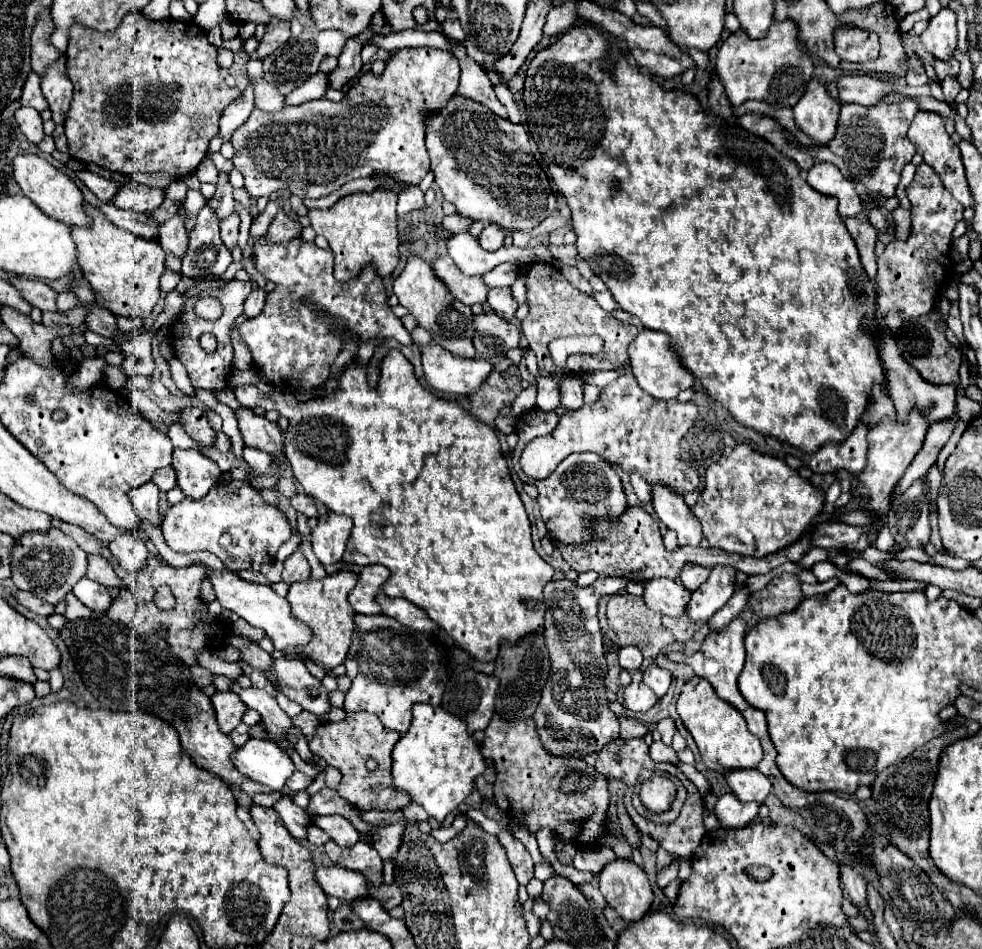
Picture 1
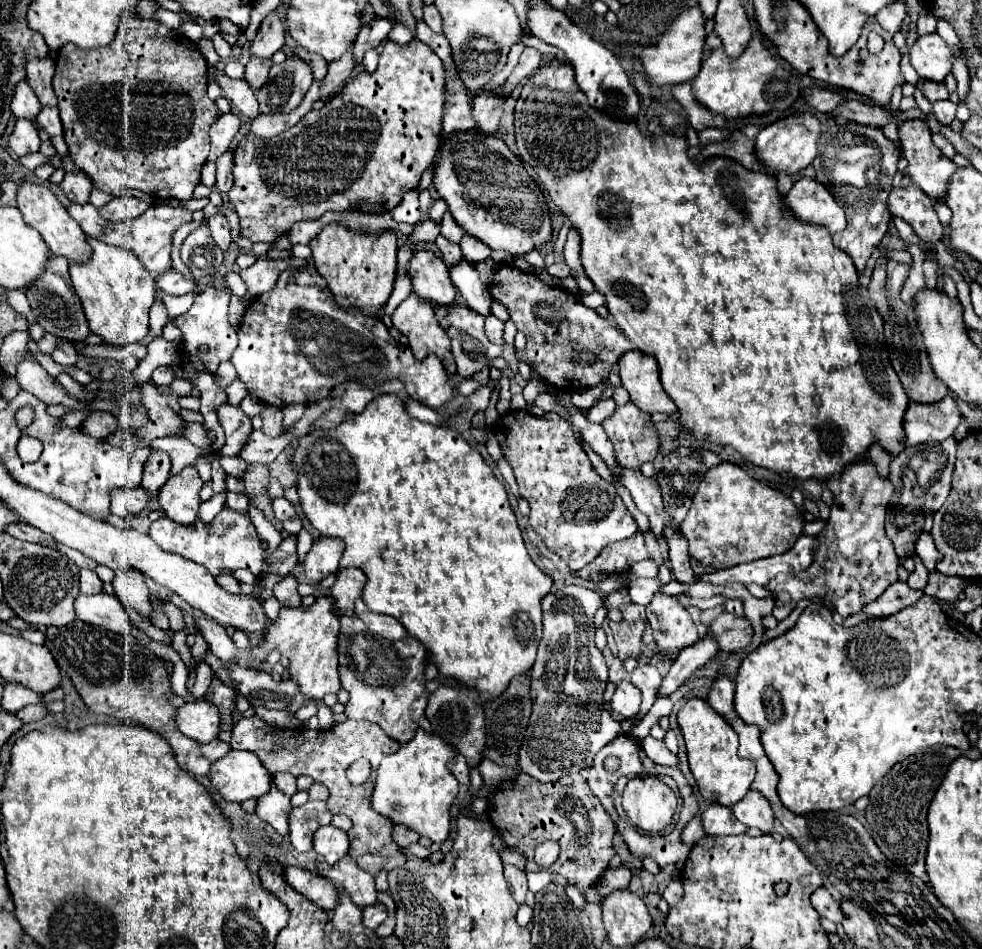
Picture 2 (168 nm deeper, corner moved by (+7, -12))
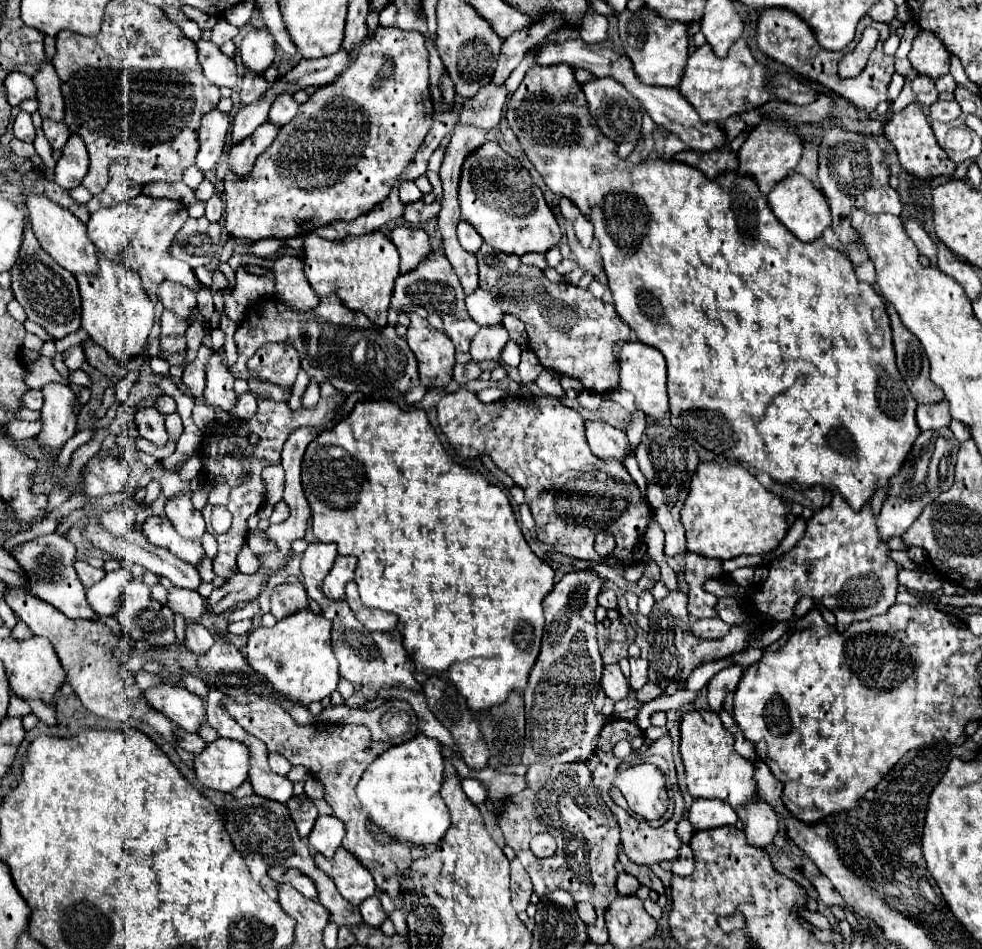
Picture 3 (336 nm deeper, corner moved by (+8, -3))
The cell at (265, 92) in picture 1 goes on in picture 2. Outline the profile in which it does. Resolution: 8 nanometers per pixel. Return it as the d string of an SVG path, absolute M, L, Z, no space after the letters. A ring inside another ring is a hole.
M214 66L208 68L208 80L216 82L222 90L224 96L246 116L246 118L256 118L260 114L258 110L258 102L256 102L256 94L254 90L244 82L244 80L236 80L236 78L228 78L224 72L216 70Z

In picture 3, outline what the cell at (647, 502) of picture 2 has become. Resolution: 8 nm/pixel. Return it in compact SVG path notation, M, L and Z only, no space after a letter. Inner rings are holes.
M587 421L585 435L593 455L599 459L615 459L623 463L627 453L631 453L629 439L623 429L615 429L601 421Z

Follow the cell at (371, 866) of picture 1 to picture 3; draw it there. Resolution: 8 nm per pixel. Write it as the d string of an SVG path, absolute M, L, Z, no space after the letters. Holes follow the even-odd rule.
M339 847L335 857L329 861L321 853L315 853L315 865L325 871L337 885L339 893L353 905L361 905L367 897L373 897L377 887L373 875L355 859L349 851Z

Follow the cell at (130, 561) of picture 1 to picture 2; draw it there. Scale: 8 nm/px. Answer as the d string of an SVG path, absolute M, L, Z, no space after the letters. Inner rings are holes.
M116 570L114 576L114 590L116 596L124 606L134 608L144 620L152 622L152 604L150 604L150 592L144 584L144 576L138 570Z

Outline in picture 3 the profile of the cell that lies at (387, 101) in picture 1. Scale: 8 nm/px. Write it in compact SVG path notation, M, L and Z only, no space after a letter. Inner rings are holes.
M379 27L367 41L363 41L359 55L349 69L341 73L339 81L321 87L307 103L299 105L295 119L279 129L271 147L255 159L253 169L243 179L231 171L225 175L227 233L251 241L267 237L289 239L305 237L325 223L357 219L391 193L395 181L399 181L407 165L413 161L431 125L433 103L429 93L429 53L423 35L417 31ZM385 61L391 61L393 67L389 77L381 79L379 71ZM375 81L381 81L381 87L373 89Z

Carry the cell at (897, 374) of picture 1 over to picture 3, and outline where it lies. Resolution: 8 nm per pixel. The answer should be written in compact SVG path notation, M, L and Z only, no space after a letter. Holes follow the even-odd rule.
M947 401L917 407L917 425L921 431L947 427L949 421L951 421L951 415L949 415L949 403Z

